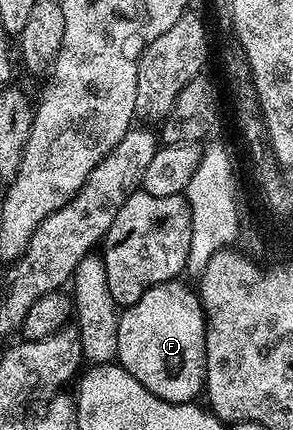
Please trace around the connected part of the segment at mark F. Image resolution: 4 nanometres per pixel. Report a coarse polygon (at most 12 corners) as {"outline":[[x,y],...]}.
{"outline":[[152,285],[118,316],[117,362],[156,397],[206,386],[193,286]]}

